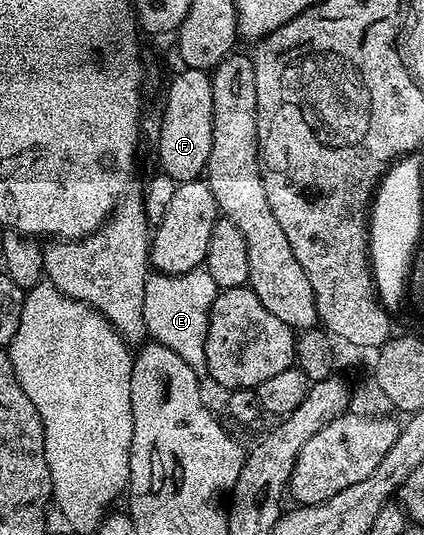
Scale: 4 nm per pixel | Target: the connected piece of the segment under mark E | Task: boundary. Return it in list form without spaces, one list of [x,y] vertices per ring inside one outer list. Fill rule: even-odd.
[[[200,266],[185,274],[165,274],[155,272],[148,275],[145,282],[145,326],[147,336],[161,346],[167,346],[182,358],[197,374],[206,373],[207,359],[205,358],[205,338],[207,337],[207,322],[211,315],[211,304],[217,295],[215,279],[207,273],[206,267]]]

